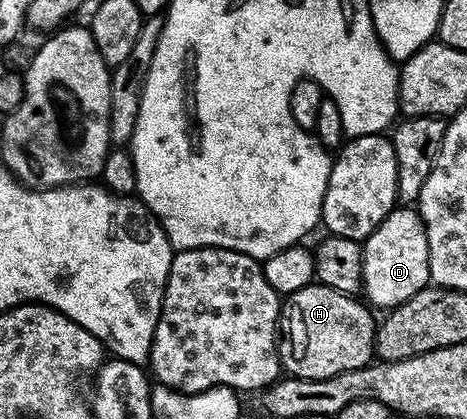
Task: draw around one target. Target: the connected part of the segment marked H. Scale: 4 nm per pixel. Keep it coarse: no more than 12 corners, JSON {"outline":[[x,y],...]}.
{"outline":[[321,283],[289,294],[289,372],[332,379],[375,360],[376,320]]}

